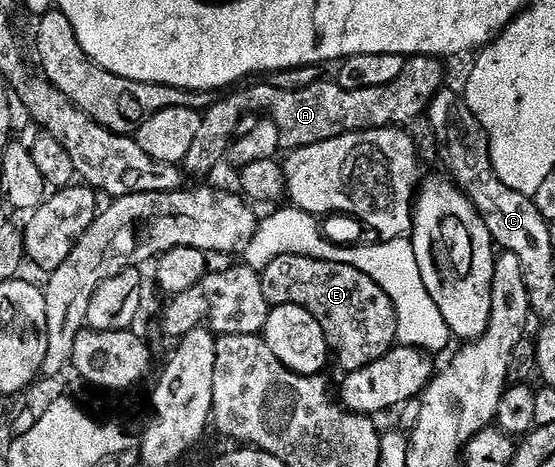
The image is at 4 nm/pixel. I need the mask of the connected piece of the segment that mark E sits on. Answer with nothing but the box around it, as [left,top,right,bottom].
[261,255,397,373]

